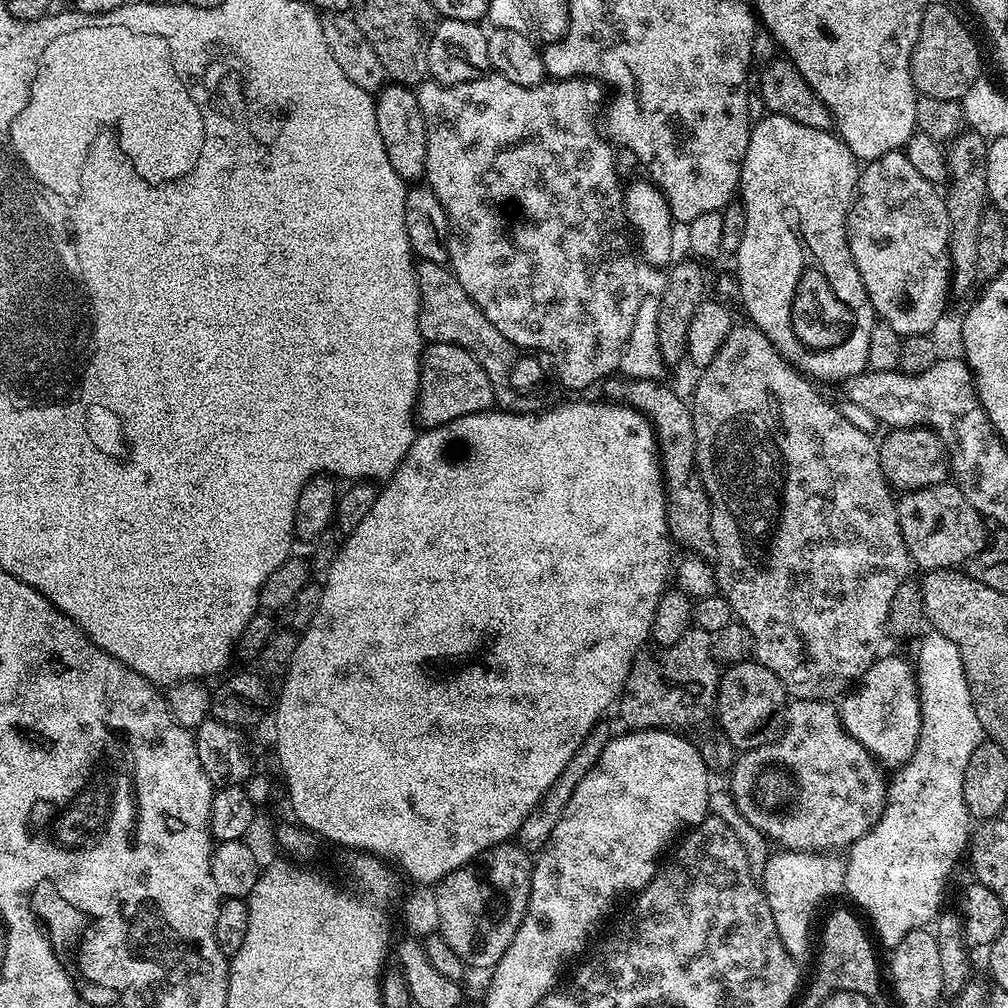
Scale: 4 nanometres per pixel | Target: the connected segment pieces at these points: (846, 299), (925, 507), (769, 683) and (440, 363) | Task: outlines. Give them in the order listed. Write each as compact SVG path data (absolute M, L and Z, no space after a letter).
M768 114L765 117L765 120L757 119L753 123L750 142L746 146L746 154L740 171L738 196L746 214L746 234L742 234L742 246L738 246L738 250L734 253L736 280L740 283L740 300L744 303L745 310L748 311L747 319L759 332L766 334L766 338L770 338L770 342L779 350L780 357L787 360L797 372L816 382L821 382L820 380L845 382L868 368L870 330L874 330L878 322L876 312L864 289L862 278L858 274L858 266L854 266L854 258L850 254L848 245L848 212L852 209L852 197L856 195L858 161L839 135L814 130L810 126L802 126L802 122L794 122L785 116Z
M954 482L913 488L901 496L896 500L898 526L911 563L920 570L952 570L967 565L989 543L984 517L966 502L966 494Z
M755 659L727 665L723 669L720 689L716 695L716 714L733 748L763 748L777 739L786 716L786 693L782 682Z
M429 343L420 357L420 395L415 419L425 429L440 428L463 416L487 412L495 405L494 390L486 371L458 346Z

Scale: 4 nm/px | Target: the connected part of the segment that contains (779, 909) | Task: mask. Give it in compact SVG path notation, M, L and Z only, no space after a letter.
M776 850L764 864L762 887L766 902L774 914L774 926L778 926L778 938L782 938L782 946L786 946L788 953L797 958L803 958L808 952L808 935L812 932L812 915L815 914L816 907L823 902L824 896L832 892L832 868L822 857L823 855L811 852Z

